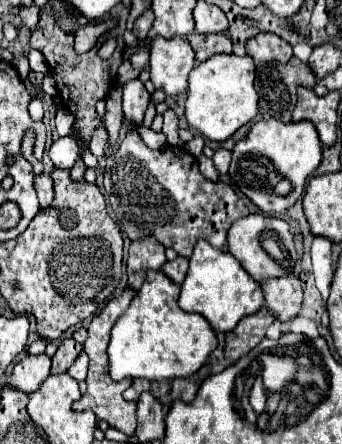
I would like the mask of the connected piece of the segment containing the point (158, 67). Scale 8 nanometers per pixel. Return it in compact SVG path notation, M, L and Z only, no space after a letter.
M184 37L176 39L152 39L150 47L150 79L156 89L162 89L168 97L180 95L188 89L188 75L194 69L194 51Z

